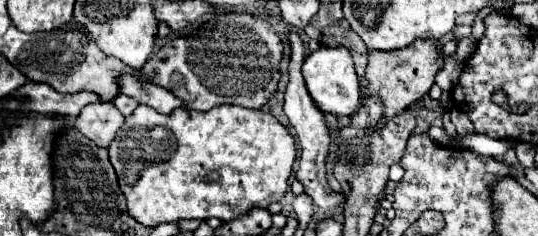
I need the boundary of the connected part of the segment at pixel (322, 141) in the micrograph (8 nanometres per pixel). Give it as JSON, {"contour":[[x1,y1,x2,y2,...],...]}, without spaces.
{"contour":[[289,30,289,46,291,46,291,58,289,58,289,84,285,90,285,116,289,118,291,126,295,128,297,134,297,142,301,148,301,156,299,156,299,166,295,172,295,178,305,186,305,194,309,194,315,202,315,206,319,206,321,210,333,212,339,206,345,204,345,196,341,192,333,192,327,186,325,162,327,152,329,152,329,130,325,126,323,120,323,112,315,112,315,104,311,104,311,96,307,96,307,88,303,88,303,74,301,74,301,64,305,58,305,48,303,48,303,40,297,32]]}

